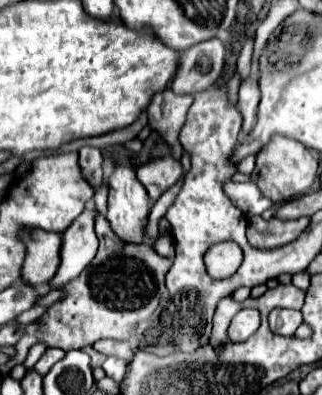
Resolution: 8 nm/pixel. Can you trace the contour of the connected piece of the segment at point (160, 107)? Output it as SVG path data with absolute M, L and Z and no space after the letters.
M165 89L163 93L155 95L149 109L149 127L157 131L163 139L167 139L172 147L171 157L181 159L183 147L178 135L185 123L185 115L193 103L191 95L175 95L171 89Z

